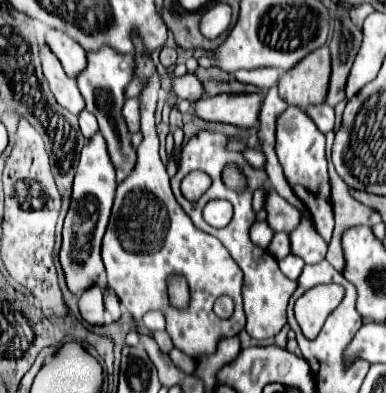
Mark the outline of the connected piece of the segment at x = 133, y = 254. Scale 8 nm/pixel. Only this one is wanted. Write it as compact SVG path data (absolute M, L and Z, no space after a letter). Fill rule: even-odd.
M137 31L131 33L135 45L135 79L141 79L143 89L139 93L141 109L141 133L143 141L137 147L135 171L119 183L109 227L103 237L103 263L107 271L107 285L115 291L121 305L139 321L147 311L161 311L167 321L167 333L173 345L189 353L193 359L215 353L223 337L235 337L245 327L245 313L241 301L243 271L235 265L227 249L211 235L199 231L181 205L175 201L167 167L159 157L159 137L155 129L155 105L161 89L161 77L147 53L143 39ZM163 237L163 241L161 241ZM181 275L189 285L189 307L177 309L167 295L167 279ZM219 295L229 295L235 301L235 313L231 319L219 319L213 313L213 303Z

